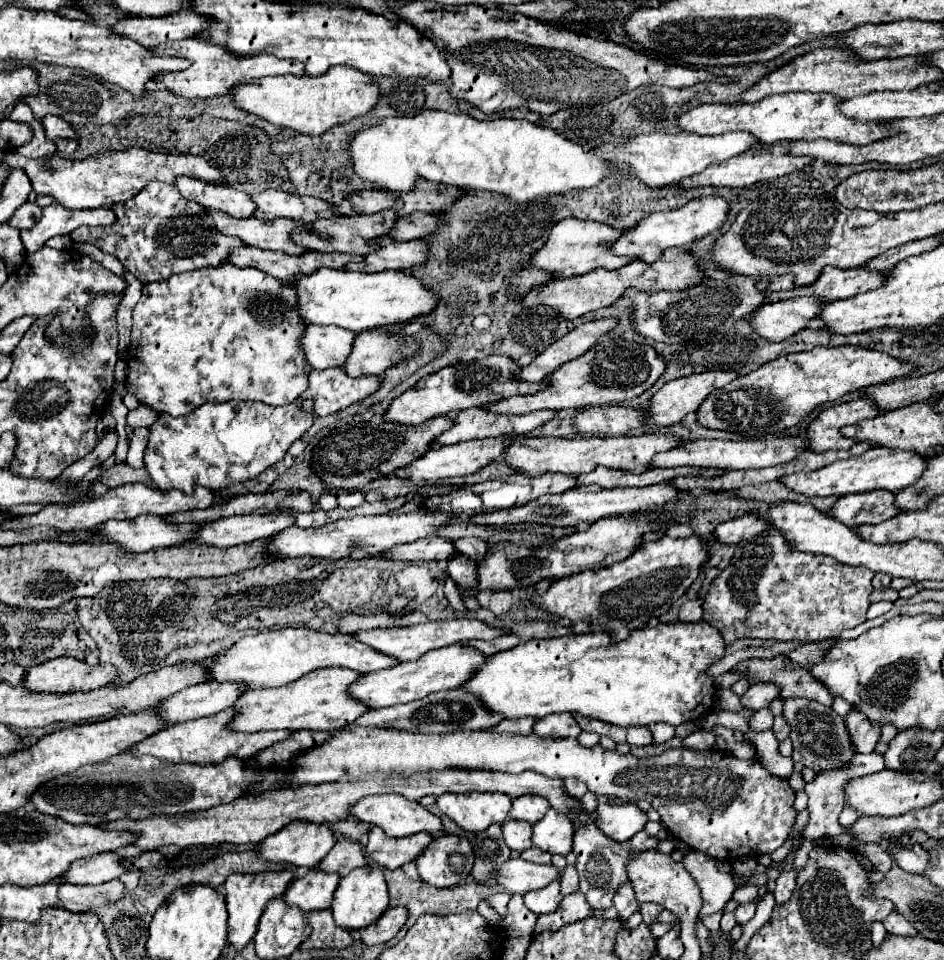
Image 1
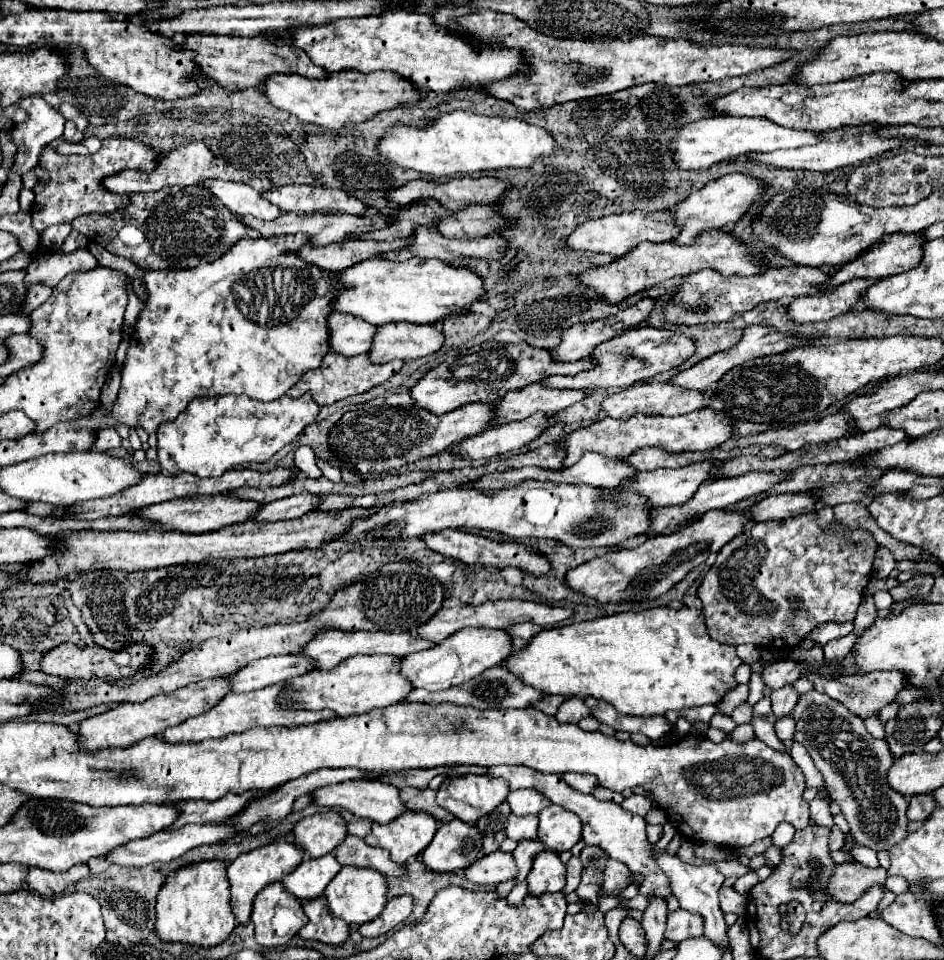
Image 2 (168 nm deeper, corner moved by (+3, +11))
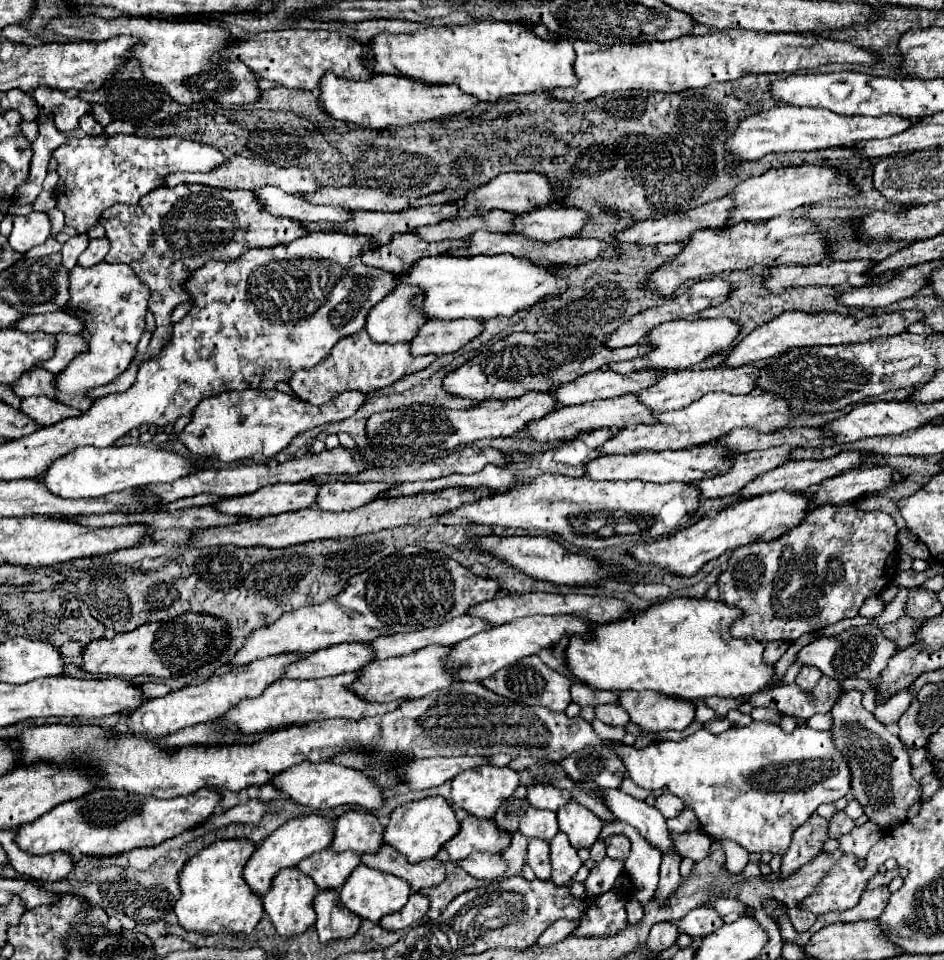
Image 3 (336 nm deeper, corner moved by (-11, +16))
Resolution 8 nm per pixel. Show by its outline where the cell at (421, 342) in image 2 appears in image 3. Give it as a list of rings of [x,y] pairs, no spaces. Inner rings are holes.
[[[429,320],[419,330],[419,336],[411,340],[411,354],[447,354],[457,352],[467,342],[477,338],[483,332],[481,320]]]

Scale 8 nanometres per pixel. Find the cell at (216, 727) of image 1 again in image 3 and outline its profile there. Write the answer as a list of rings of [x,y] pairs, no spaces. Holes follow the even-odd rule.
[[[339,674],[331,678],[313,678],[313,680],[291,680],[283,678],[271,684],[263,696],[255,700],[243,700],[239,708],[233,708],[227,716],[219,718],[217,724],[235,724],[243,734],[259,734],[261,730],[265,732],[267,728],[281,726],[281,724],[291,724],[291,722],[313,722],[313,720],[325,720],[325,718],[345,718],[345,720],[363,720],[369,716],[379,716],[385,712],[391,712],[399,708],[405,700],[395,700],[389,704],[379,704],[379,702],[369,702],[361,696],[357,696],[353,690],[349,690],[349,684],[357,680],[359,674]]]

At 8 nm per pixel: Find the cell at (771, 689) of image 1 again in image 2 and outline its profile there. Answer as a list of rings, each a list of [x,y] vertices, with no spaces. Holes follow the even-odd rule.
[[[779,661],[773,663],[769,667],[763,669],[763,683],[765,687],[769,687],[771,691],[781,689],[785,685],[791,685],[795,679],[799,679],[799,675],[809,669],[805,663],[797,663],[797,661]]]

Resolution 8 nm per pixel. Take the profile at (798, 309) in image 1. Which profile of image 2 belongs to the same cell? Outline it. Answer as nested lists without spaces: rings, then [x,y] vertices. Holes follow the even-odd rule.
[[[847,281],[831,291],[823,291],[819,295],[795,297],[787,305],[787,315],[793,323],[819,323],[829,321],[839,313],[847,313],[857,305],[857,297],[871,285],[873,281]]]

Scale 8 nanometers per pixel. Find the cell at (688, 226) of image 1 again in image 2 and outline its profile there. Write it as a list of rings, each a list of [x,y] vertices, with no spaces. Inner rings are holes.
[[[733,173],[733,175],[725,175],[721,179],[709,181],[703,189],[691,193],[687,199],[683,199],[683,201],[679,201],[679,205],[675,205],[673,219],[675,219],[675,225],[681,229],[681,233],[677,237],[673,237],[671,241],[675,241],[677,245],[687,245],[701,231],[733,225],[751,207],[751,203],[757,199],[757,195],[761,195],[761,183],[749,175]]]

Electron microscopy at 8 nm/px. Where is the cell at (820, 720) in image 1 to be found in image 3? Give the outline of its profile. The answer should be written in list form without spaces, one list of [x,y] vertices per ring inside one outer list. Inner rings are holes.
[[[849,690],[837,700],[831,710],[831,732],[839,752],[843,752],[851,768],[853,798],[865,808],[865,814],[871,822],[879,824],[881,828],[893,828],[895,824],[907,820],[907,808],[921,800],[921,788],[911,776],[909,754],[901,740],[893,734],[893,730],[873,718],[873,714],[861,706],[861,700],[861,690]]]

